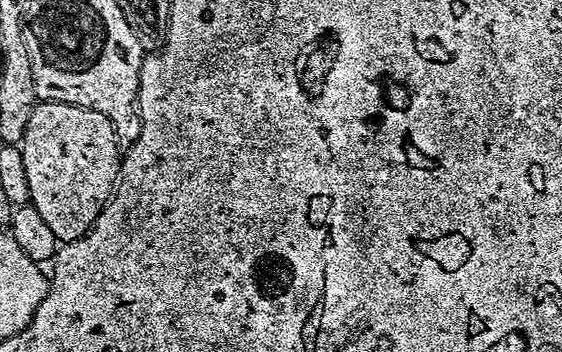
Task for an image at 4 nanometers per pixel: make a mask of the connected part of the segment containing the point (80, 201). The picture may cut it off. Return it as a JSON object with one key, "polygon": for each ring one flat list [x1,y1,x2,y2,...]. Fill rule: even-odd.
{"polygon":[[51,102,37,103,28,129,24,132,22,147,19,149,22,166,26,170,29,183,31,207,42,214,42,224,54,230,57,241,76,240,92,228,92,223,100,216,100,211,109,207,118,184,122,148,116,145,116,132,113,121,89,108,79,108,69,104]]}

